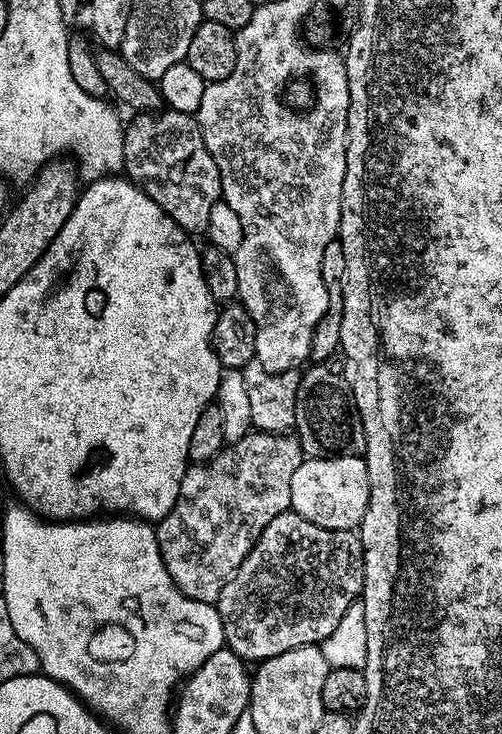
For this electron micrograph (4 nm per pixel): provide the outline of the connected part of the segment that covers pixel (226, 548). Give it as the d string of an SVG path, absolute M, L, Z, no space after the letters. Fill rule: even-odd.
M252 430L241 440L229 443L205 464L189 463L170 514L155 525L162 562L183 596L207 604L216 603L222 594L222 586L226 586L238 566L242 566L262 530L266 530L278 514L291 509L291 479L305 459L295 435Z

